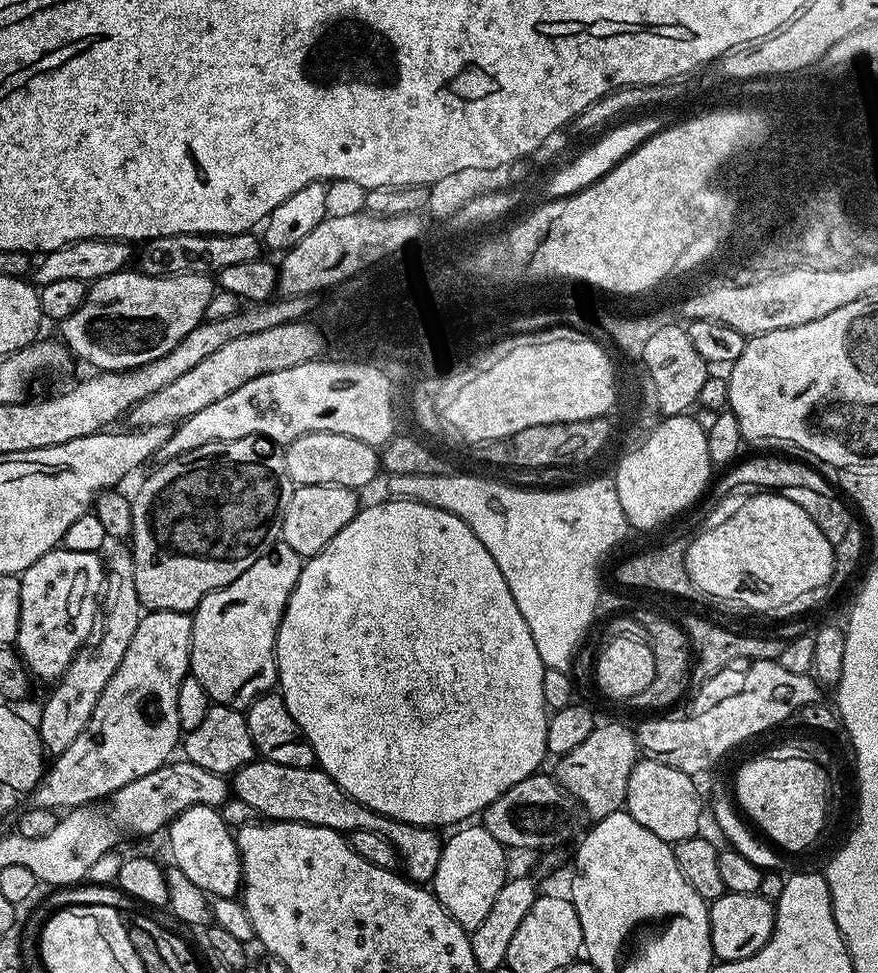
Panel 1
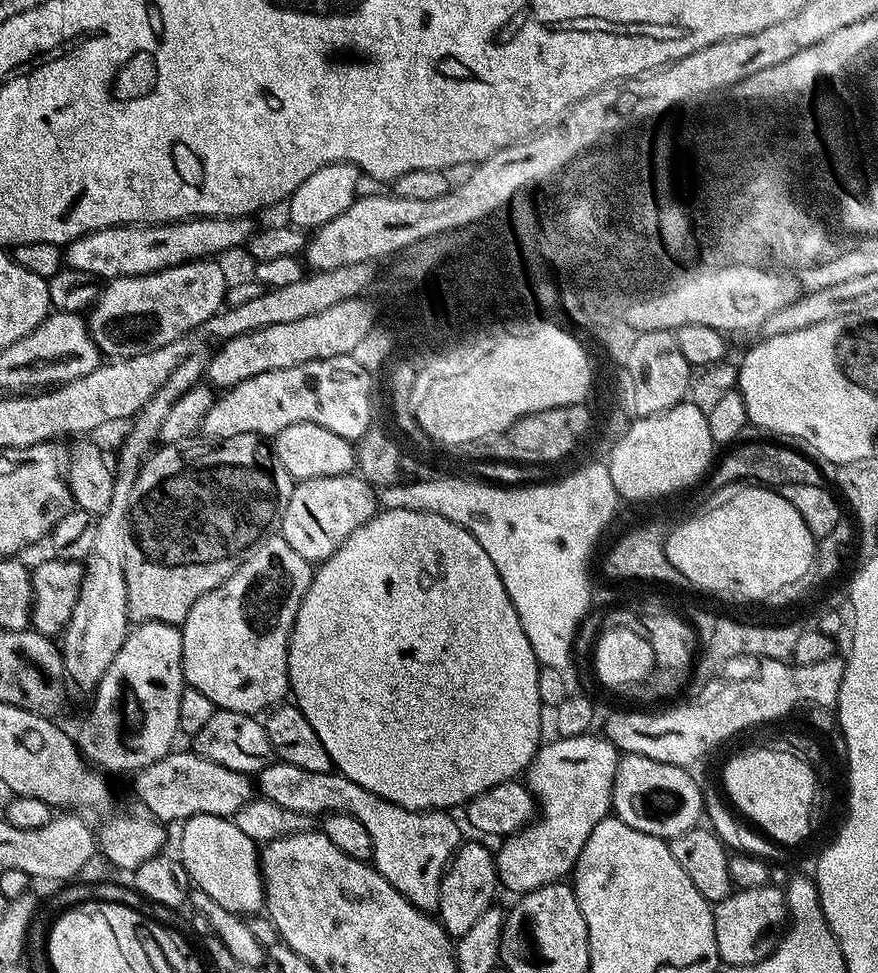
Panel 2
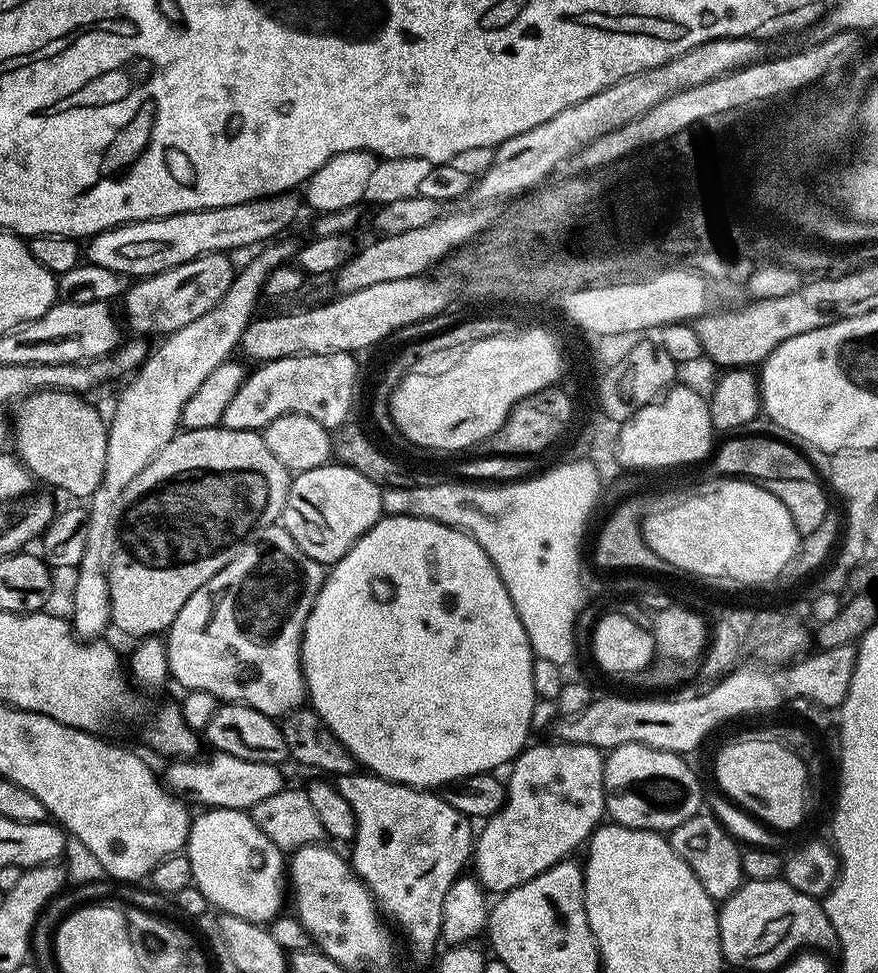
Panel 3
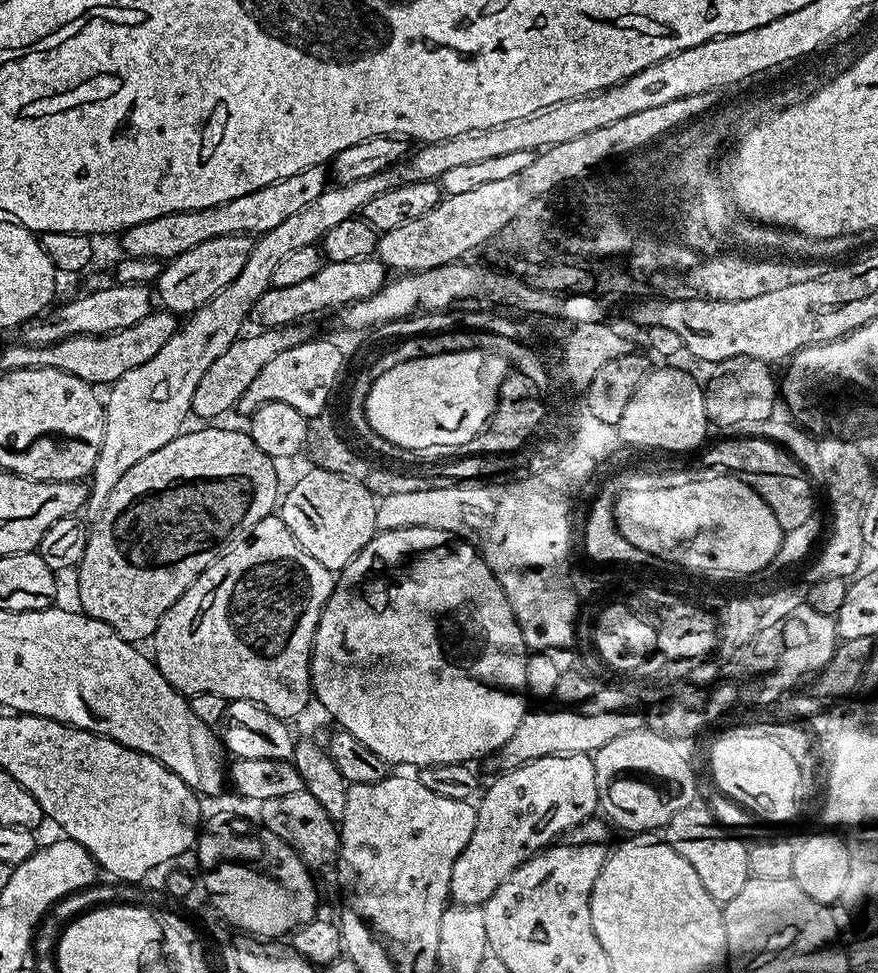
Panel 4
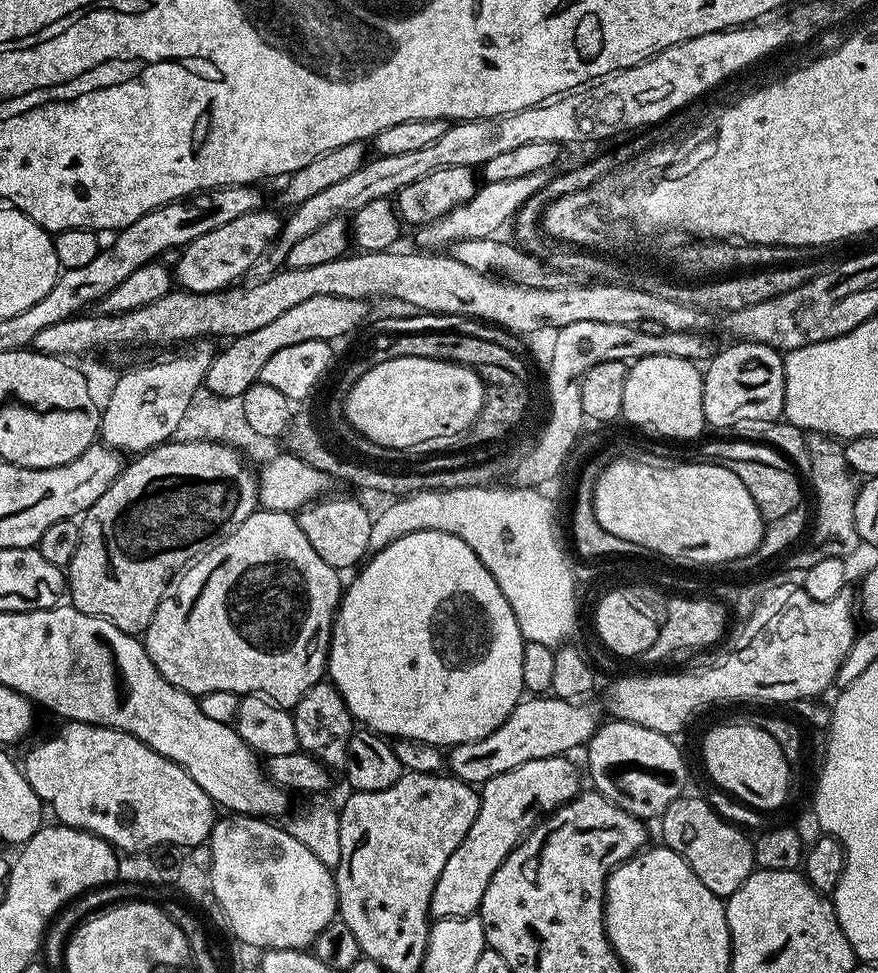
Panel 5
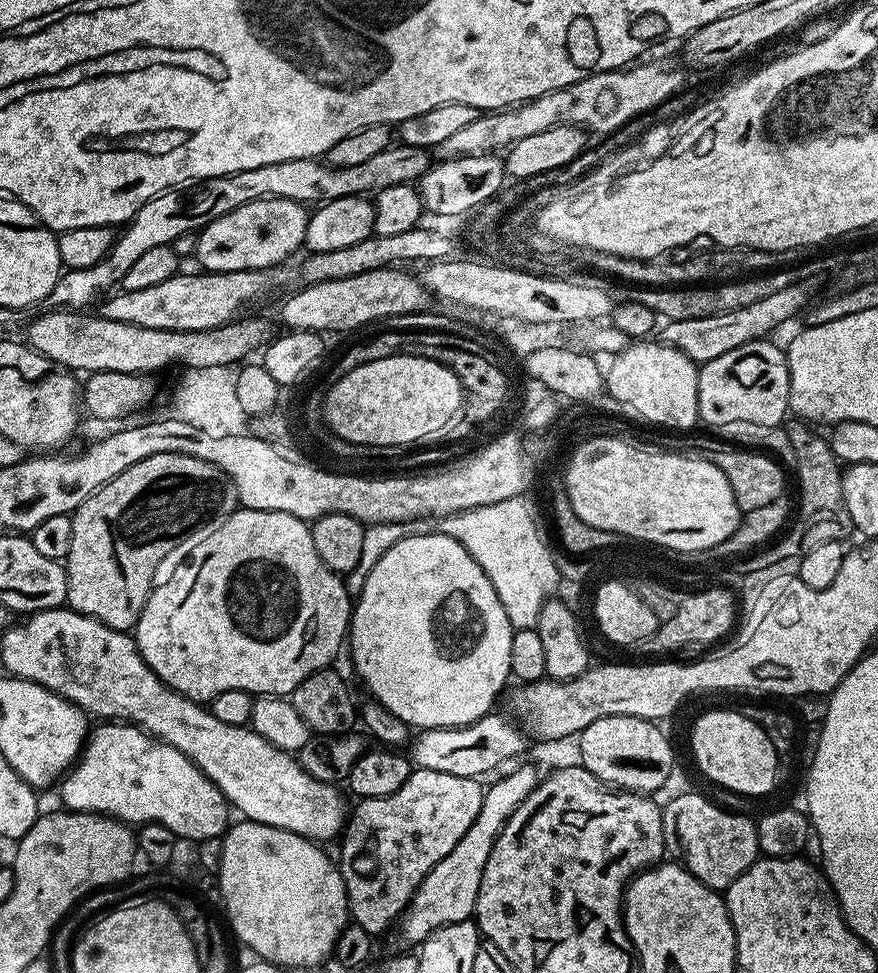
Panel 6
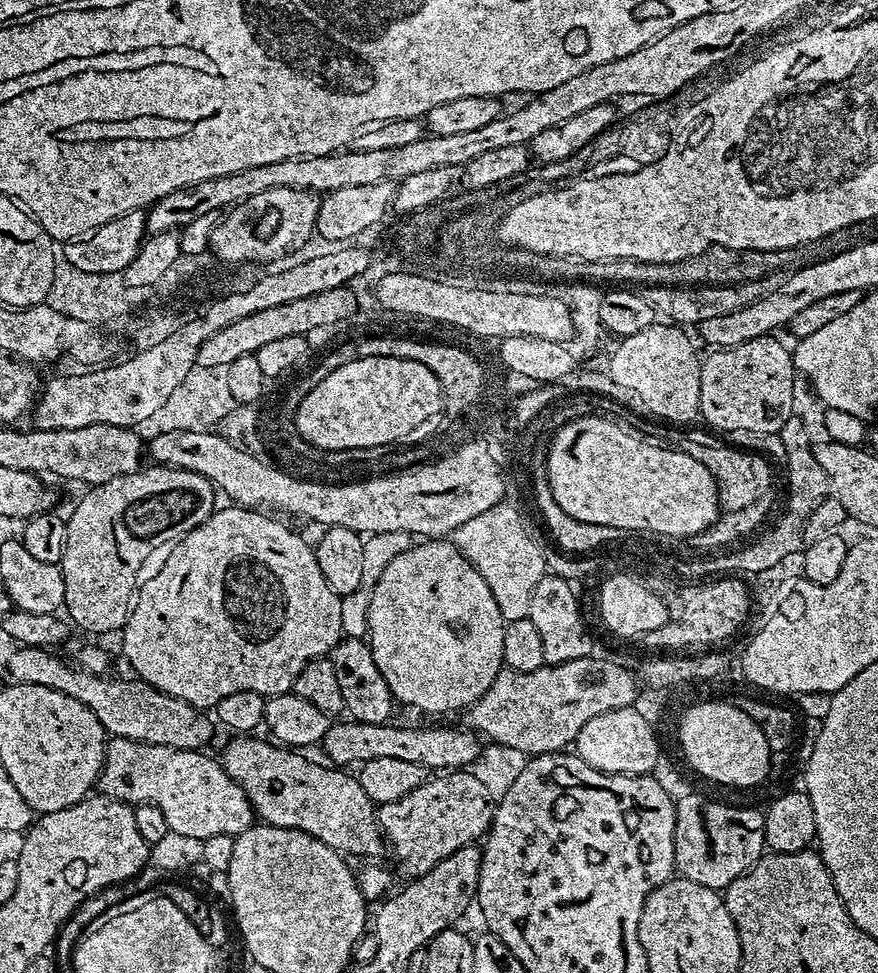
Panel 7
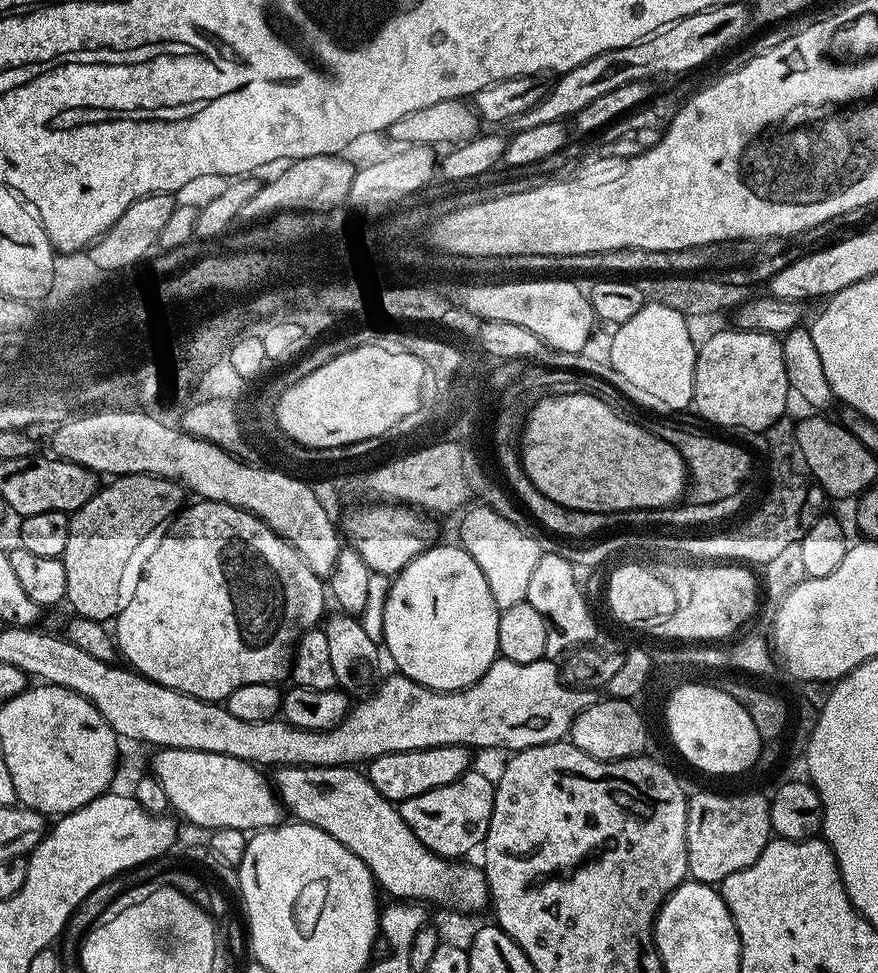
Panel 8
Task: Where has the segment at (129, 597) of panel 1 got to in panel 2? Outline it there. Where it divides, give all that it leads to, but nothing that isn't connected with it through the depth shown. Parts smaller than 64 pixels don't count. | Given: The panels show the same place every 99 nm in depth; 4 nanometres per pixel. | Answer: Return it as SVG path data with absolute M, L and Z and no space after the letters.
M200 354L187 356L178 366L178 370L170 374L162 390L158 390L158 394L150 398L147 406L136 413L130 424L132 429L129 430L128 437L120 448L118 472L121 477L122 475L128 477L126 480L116 479L114 498L110 498L110 506L96 521L98 534L94 538L94 550L88 555L88 559L83 561L82 590L74 606L74 614L62 633L64 675L80 688L95 689L100 683L102 674L106 674L106 670L110 667L110 662L114 662L114 654L122 650L122 642L126 642L130 631L126 574L124 573L126 546L132 538L132 507L130 506L132 480L128 478L135 477L140 471L140 465L144 463L146 457L153 451L154 445L159 441L162 418L166 418L170 406L183 392L201 383L205 372L205 357L200 357Z

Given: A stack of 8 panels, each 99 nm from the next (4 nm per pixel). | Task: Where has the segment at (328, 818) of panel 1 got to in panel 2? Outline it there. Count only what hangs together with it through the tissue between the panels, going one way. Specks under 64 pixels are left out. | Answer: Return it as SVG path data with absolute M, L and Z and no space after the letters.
M273 762L258 773L258 792L263 799L311 818L320 818L330 812L345 812L358 818L358 822L362 822L362 826L366 826L366 830L370 833L371 863L376 871L382 874L382 878L386 878L386 882L390 882L390 886L394 886L394 890L401 892L418 910L432 914L439 909L440 879L444 877L444 869L448 867L452 856L462 843L460 828L452 817L455 815L444 810L415 812L413 808L403 808L394 802L386 802L386 798L378 798L362 790L358 782L350 782L350 778L341 776L335 770L330 772L294 771L289 764L283 762Z

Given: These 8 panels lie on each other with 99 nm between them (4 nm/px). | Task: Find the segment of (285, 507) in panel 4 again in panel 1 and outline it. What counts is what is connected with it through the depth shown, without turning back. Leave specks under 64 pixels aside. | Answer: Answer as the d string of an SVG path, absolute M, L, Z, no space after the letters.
M333 484L293 487L290 506L286 506L286 518L280 531L283 543L290 545L301 558L316 555L328 545L334 534L338 534L338 530L342 530L342 526L346 526L346 522L356 517L362 507L362 501L356 496L359 496L357 489Z

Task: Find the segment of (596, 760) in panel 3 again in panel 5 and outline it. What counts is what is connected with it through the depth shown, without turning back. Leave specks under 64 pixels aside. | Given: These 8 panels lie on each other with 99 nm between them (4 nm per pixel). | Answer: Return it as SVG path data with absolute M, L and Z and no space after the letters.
M567 755L551 756L550 758L538 758L534 762L522 762L514 770L506 770L506 774L498 774L490 778L479 789L480 805L478 806L478 818L474 818L474 826L466 830L466 838L450 854L450 859L438 874L438 882L434 886L434 894L430 898L430 913L436 920L446 918L458 918L459 916L470 916L480 911L482 894L486 894L486 886L490 886L490 878L502 866L502 862L520 841L540 823L541 819L553 812L562 805L568 804L574 797L580 795L580 772L571 764Z

